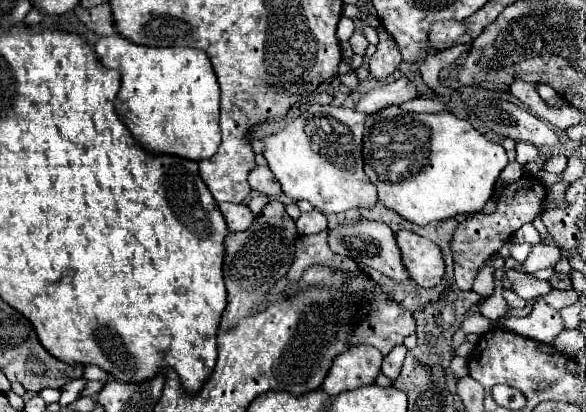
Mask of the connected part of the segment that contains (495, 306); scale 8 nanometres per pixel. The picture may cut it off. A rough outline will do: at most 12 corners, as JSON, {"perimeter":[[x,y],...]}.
{"perimeter":[[494,278],[494,292],[480,304],[480,312],[496,322],[508,310],[502,282]]}

